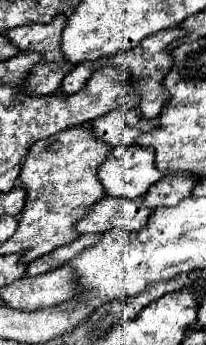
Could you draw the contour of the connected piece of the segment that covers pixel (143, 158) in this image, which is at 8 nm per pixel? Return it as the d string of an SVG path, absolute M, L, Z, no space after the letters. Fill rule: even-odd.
M123 145L113 149L99 167L99 181L105 185L107 195L137 199L143 197L163 173L155 167L153 147Z

